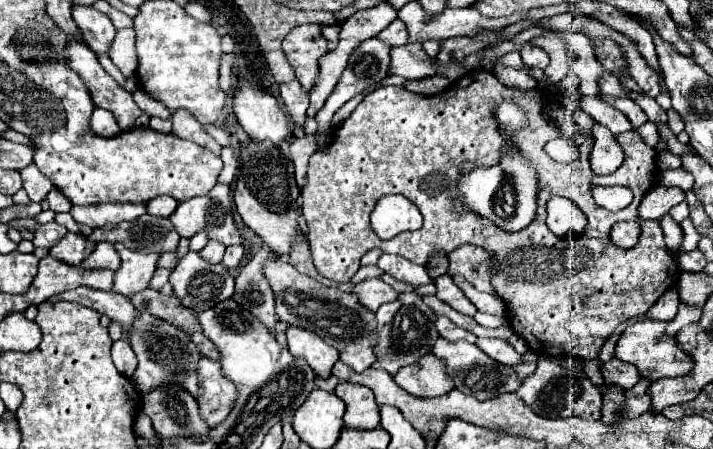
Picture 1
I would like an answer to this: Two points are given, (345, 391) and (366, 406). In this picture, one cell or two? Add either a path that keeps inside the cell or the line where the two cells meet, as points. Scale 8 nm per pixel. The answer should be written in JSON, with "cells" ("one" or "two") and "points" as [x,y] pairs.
{"cells":"one","points":[[354,402]]}

